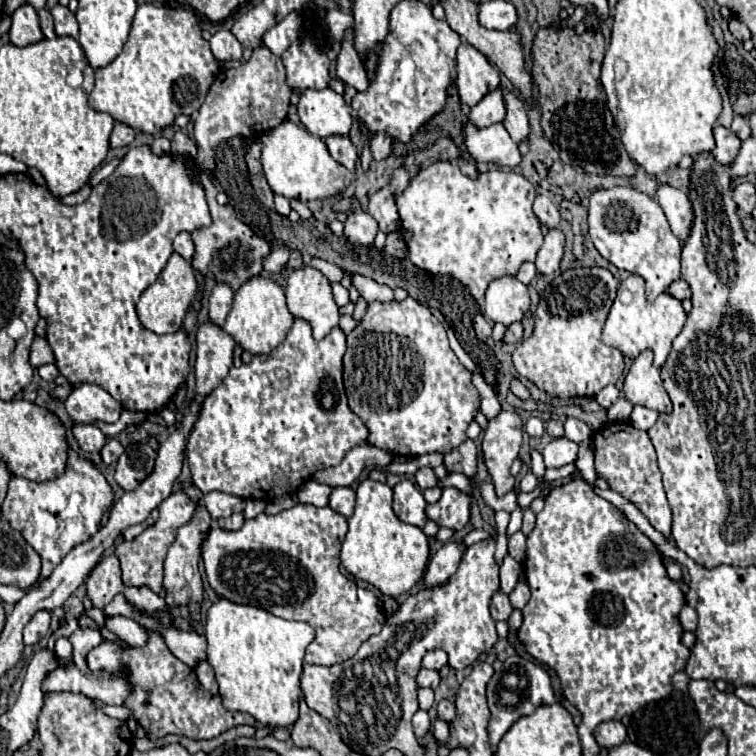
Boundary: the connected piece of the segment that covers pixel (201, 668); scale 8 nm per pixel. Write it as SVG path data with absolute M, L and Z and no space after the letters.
M207 660L199 662L199 666L195 668L195 674L197 674L199 682L203 684L203 688L215 696L217 694L217 682L215 682L215 674L213 674L211 666L207 664Z

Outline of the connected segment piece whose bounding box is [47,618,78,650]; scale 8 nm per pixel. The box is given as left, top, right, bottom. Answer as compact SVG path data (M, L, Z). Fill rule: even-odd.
M78 618L73 620L66 619L65 624L60 626L48 639L47 648L53 650L55 642L60 637L69 637L75 630L76 625L78 625Z

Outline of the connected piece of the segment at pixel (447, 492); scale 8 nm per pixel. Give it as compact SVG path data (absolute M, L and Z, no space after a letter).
M443 488L441 498L435 504L429 504L425 508L425 514L439 526L463 530L463 526L469 522L469 510L471 510L471 496L467 496L457 488Z

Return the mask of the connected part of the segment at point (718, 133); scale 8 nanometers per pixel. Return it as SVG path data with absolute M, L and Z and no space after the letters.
M715 126L713 128L713 136L715 136L715 148L713 148L713 158L717 158L717 162L721 162L723 166L731 164L735 160L735 156L739 154L741 148L741 140L727 128L723 126Z

